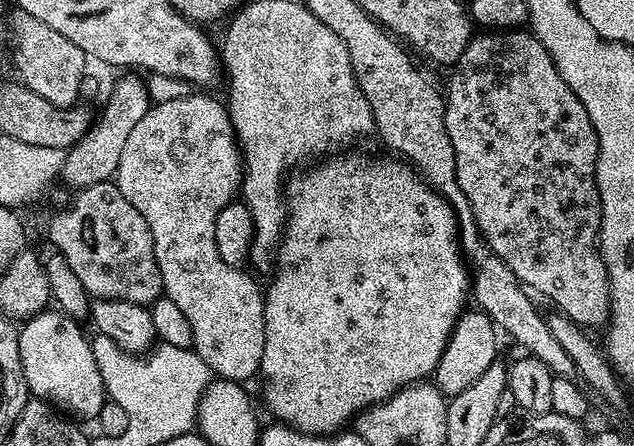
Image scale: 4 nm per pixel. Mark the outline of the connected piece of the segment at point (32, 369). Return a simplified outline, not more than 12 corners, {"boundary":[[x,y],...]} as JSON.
{"boundary":[[63,311],[20,325],[29,391],[92,421],[107,393],[90,337]]}

